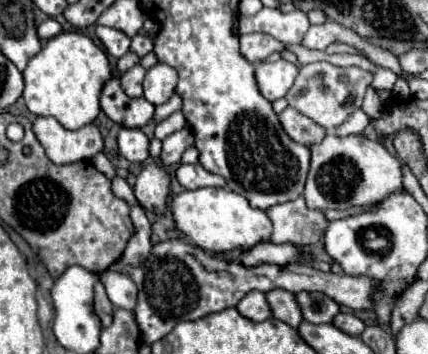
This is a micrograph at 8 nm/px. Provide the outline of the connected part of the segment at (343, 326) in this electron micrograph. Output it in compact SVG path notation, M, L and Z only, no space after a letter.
M339 313L339 317L335 317L333 325L335 325L337 329L341 329L341 331L349 333L349 335L355 335L355 337L357 337L357 335L361 335L361 333L363 333L363 329L365 329L363 321L361 321L359 317L355 317L353 313Z

